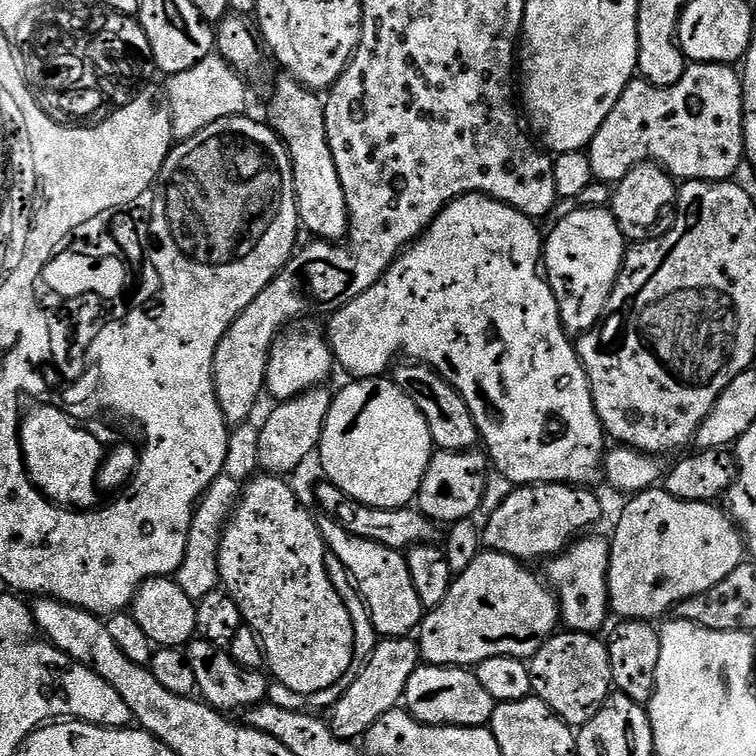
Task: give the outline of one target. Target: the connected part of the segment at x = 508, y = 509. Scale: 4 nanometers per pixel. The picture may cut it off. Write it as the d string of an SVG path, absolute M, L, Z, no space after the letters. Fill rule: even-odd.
M525 484L513 487L512 493L498 510L487 517L482 528L482 544L489 552L501 552L516 560L533 562L539 556L555 558L581 534L587 533L600 520L600 500L588 486L574 484Z

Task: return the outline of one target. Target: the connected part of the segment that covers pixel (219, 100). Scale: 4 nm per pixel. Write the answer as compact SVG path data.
M219 54L202 58L198 66L190 66L190 70L182 70L177 76L171 77L167 81L166 91L168 103L172 105L173 137L177 141L189 140L222 118L247 113L248 88L244 80L245 77Z

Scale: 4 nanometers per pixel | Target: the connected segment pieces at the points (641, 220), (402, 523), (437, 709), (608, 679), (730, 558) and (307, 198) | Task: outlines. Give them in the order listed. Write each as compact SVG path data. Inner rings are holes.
M651 162L639 164L630 170L615 185L610 211L616 215L620 228L624 231L625 241L643 242L656 240L672 229L672 220L660 220L668 211L671 213L678 204L678 184L673 177L658 164Z
M321 482L317 486L316 500L320 503L321 510L325 512L323 515L335 520L336 523L341 524L346 530L350 530L350 534L358 534L358 538L366 538L370 542L378 542L387 548L407 550L416 544L436 544L442 536L441 525L424 516L412 506L371 508L362 502L352 500L342 490L338 490L338 486L327 482Z
M424 664L416 667L414 674L410 674L410 682L404 691L403 703L406 705L407 712L424 724L453 724L459 728L478 728L491 721L498 702L490 698L490 693L482 687L482 682L478 682L475 671L464 666L443 668L437 664Z
M560 630L530 657L528 669L535 699L546 702L573 726L590 722L614 691L608 645L600 638L590 632Z
M660 486L650 488L646 492L635 493L629 500L632 501L625 506L624 513L621 514L620 521L616 524L616 533L610 536L612 557L608 563L608 602L611 611L615 615L617 612L620 618L624 620L647 620L649 622L659 621L659 616L665 615L664 617L667 617L675 609L676 605L681 604L683 600L689 600L698 594L708 592L714 586L718 586L718 582L726 579L745 559L746 541L736 521L732 519L731 515L723 507L703 500L679 500L671 496L667 490Z
M284 78L272 96L270 127L288 147L292 158L301 225L307 231L309 228L313 237L340 242L348 234L348 206L342 190L342 178L338 176L338 166L334 166L334 154L326 134L324 100L316 96L319 95L303 84Z

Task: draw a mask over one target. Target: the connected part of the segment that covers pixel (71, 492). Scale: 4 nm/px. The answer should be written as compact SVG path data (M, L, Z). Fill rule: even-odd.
M52 408L35 409L22 426L23 454L32 483L53 503L76 510L91 509L95 475L99 472L100 444L92 444L88 436L72 436L68 422L63 421L63 416Z

